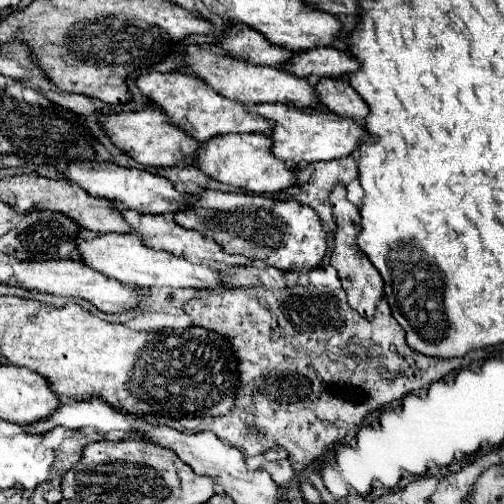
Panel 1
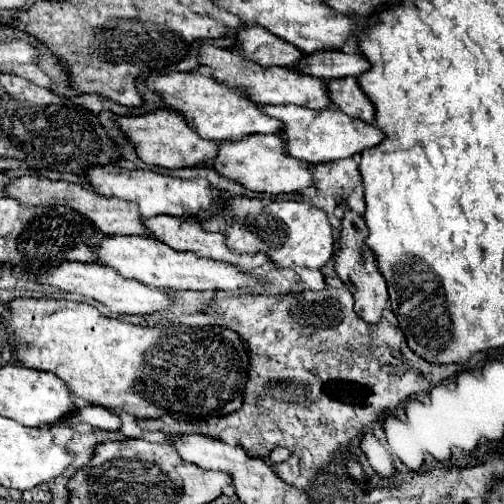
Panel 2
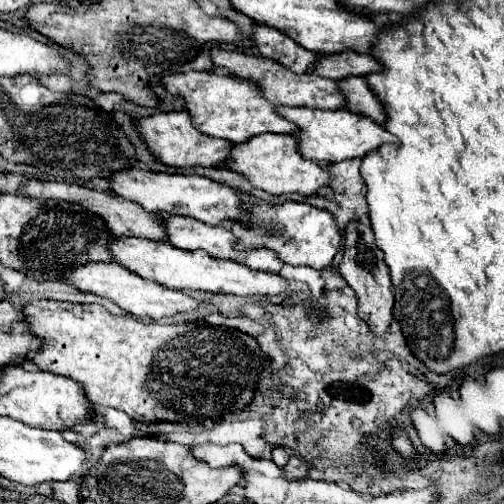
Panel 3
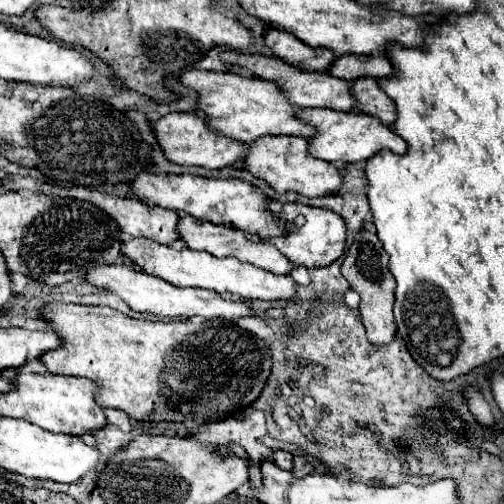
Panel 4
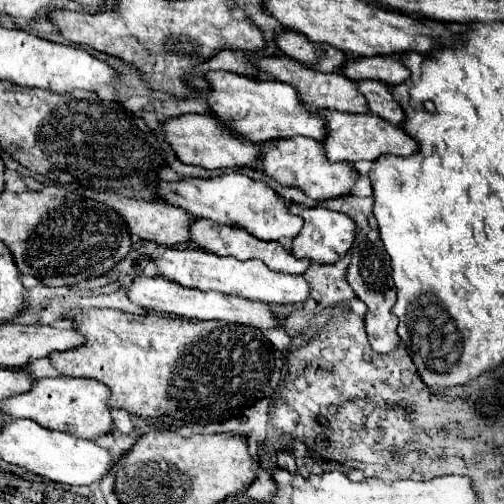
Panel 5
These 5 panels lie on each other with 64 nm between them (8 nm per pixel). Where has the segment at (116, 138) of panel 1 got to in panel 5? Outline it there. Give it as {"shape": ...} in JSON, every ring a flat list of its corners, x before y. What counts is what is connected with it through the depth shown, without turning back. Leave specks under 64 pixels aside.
{"shape":[[182,114,176,118,166,118,162,122,162,130,176,158,184,164,194,164,202,168,244,168,254,166,260,154,258,144,252,144,250,140,232,134,210,114]]}

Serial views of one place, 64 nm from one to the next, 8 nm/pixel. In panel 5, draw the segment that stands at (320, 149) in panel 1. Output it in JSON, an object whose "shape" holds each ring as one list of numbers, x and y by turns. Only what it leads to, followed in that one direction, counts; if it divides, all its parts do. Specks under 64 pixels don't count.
{"shape":[[316,110,318,116,326,122,326,138,322,140,326,158,332,162,358,162,358,160,376,160,382,154,410,156,418,150,414,138,410,138,400,126,386,122,374,114,346,114,338,110]]}

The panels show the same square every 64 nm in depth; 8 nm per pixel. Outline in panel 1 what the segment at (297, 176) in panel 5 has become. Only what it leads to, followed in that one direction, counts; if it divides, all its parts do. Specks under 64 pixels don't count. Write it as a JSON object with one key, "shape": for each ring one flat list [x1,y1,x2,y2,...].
{"shape":[[228,134,228,136,212,136,212,140,206,140,196,150,194,166,200,168,208,178,218,180,222,184,250,190,254,194,274,194,284,188,290,188,296,184,296,178,292,176,292,166,284,164,270,152,272,142,266,134]]}

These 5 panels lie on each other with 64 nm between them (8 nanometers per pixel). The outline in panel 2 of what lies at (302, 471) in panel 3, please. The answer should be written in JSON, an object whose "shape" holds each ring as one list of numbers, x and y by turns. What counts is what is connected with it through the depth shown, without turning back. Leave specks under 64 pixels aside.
{"shape":[[290,456,288,460,284,460,280,464,272,464,272,470,276,472,276,476,280,476,280,480,292,484,298,478,298,474,300,474,300,470,298,470,298,458]]}

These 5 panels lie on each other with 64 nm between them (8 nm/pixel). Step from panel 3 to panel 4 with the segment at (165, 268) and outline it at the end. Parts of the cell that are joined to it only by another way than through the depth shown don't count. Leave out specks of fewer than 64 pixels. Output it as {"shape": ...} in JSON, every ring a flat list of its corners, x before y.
{"shape":[[136,238,122,244,124,248,120,248,120,252,126,260,134,262,142,272,158,276,166,282,172,282,174,286,204,288,204,290,214,290,214,292,228,294,232,298,244,298,244,300,252,300,252,298,292,300,296,298,296,282,290,276,278,276,268,270,256,268,252,264,240,262,236,258,216,258,208,252,196,252,190,248,170,248,148,238]]}

